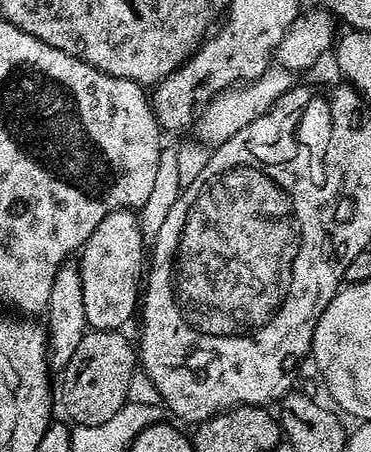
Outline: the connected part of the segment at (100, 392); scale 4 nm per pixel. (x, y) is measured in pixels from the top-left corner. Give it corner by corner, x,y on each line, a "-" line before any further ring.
90,330
86,332
68,360
65,369
61,371
62,376
62,406
66,409
65,417
71,423
80,426
91,426
92,424
104,424
131,397
130,381
134,378
134,366
136,370
136,346
132,341
125,338
125,333
116,330

